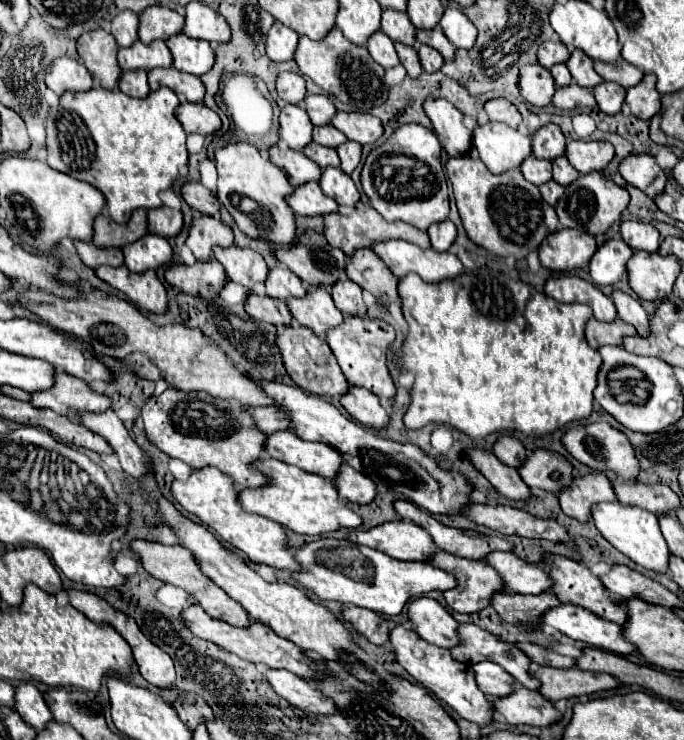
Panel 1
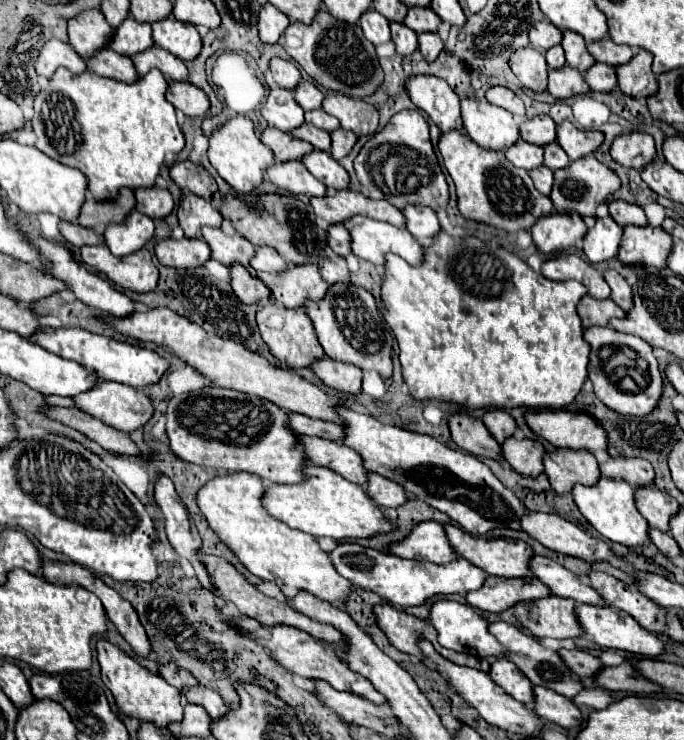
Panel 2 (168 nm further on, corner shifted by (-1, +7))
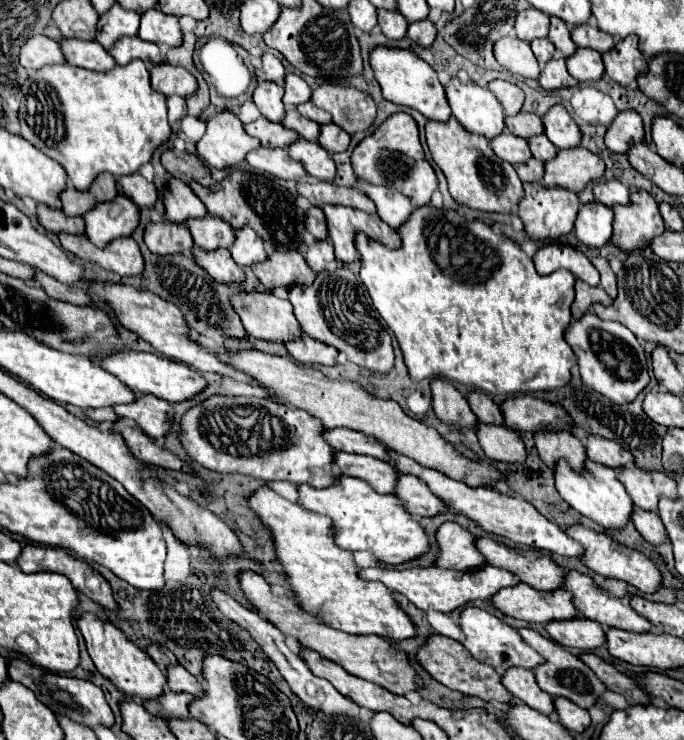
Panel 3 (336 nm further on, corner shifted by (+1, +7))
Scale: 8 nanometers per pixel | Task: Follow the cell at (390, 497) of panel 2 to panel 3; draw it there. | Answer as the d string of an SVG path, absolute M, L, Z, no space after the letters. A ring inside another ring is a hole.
M399 476L399 492L395 492L395 498L415 520L435 516L445 510L445 504L415 476Z

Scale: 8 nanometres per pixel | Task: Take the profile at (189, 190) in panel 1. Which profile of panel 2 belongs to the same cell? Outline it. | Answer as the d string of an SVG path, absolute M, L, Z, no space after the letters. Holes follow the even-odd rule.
M185 160L185 162L175 162L169 170L171 174L171 180L181 188L181 190L187 190L187 192L193 192L201 198L211 198L215 192L217 192L217 184L215 180L209 176L209 172L199 166L199 164L193 164L191 160Z

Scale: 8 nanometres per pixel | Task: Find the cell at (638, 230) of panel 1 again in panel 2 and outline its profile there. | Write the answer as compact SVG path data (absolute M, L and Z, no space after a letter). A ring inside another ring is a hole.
M611 200L609 202L609 214L613 216L613 220L617 220L617 224L625 226L625 224L633 224L633 226L645 226L647 224L647 216L643 212L641 206L625 202L625 200Z

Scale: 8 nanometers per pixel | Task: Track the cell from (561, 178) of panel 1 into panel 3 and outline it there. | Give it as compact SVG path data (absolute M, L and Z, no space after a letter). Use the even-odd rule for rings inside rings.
M541 134L541 136L531 136L531 138L529 138L529 146L531 146L533 158L537 158L537 160L547 162L547 160L551 160L551 158L557 156L557 148L549 142L549 138L547 138L545 134Z

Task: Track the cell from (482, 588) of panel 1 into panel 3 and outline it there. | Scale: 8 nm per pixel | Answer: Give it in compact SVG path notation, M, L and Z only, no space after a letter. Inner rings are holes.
M517 584L499 590L491 598L491 602L503 614L535 624L547 624L551 620L565 620L579 616L571 602L571 592L565 588L539 592L529 588L527 584Z

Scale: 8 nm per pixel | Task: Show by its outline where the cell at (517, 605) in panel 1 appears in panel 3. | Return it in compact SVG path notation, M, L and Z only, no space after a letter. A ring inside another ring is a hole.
M577 616L575 620L551 620L547 622L545 632L565 648L589 652L603 646L603 626L585 616Z

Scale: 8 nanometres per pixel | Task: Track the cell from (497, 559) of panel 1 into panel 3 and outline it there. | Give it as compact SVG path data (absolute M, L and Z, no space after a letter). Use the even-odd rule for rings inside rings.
M567 570L563 584L573 594L575 608L581 616L597 620L603 626L615 626L631 632L651 630L651 624L637 612L633 612L633 608L625 600L603 592L589 576L577 570Z

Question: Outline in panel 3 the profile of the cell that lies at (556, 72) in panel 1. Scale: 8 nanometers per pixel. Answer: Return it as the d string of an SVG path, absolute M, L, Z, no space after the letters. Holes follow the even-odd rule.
M543 38L543 40L533 40L533 42L531 42L531 48L533 48L533 54L535 54L537 60L539 60L539 66L545 66L547 60L551 60L551 58L553 58L553 52L555 52L555 46L553 46L547 38Z

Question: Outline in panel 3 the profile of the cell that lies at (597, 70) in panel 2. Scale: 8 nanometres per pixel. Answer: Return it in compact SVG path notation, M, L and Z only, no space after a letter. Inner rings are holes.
M577 48L577 52L567 58L567 70L579 82L595 82L605 74L601 54L589 48Z

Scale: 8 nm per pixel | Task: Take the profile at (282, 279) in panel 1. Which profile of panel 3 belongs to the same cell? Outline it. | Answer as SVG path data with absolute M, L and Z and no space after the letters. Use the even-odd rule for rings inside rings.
M251 228L235 230L235 234L237 234L237 240L231 246L231 254L239 266L253 266L267 260L263 240Z

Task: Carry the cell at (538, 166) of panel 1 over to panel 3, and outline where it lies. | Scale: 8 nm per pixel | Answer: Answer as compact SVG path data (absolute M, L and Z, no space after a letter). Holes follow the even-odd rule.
M503 132L497 138L493 138L491 140L491 148L495 150L495 154L501 160L505 160L505 162L509 162L513 166L531 158L531 150L529 150L527 140L525 138L517 138L511 132Z

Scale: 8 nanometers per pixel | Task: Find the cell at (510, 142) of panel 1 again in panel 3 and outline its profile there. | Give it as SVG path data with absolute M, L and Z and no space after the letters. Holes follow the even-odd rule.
M451 78L445 92L453 116L463 124L467 132L485 136L487 140L493 140L495 136L503 134L505 130L503 108L487 88L481 88L473 82L461 84L457 78Z

